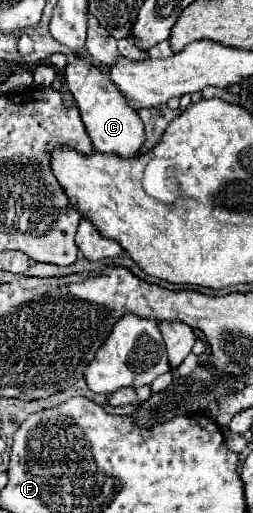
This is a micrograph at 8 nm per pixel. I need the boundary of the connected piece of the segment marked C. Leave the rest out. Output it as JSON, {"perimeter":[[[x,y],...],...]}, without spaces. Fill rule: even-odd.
{"perimeter":[[[76,57],[66,65],[64,77],[94,149],[100,153],[134,157],[144,143],[144,125],[128,101],[118,93],[116,85],[104,75],[104,71],[100,71],[100,67],[86,57]]]}

